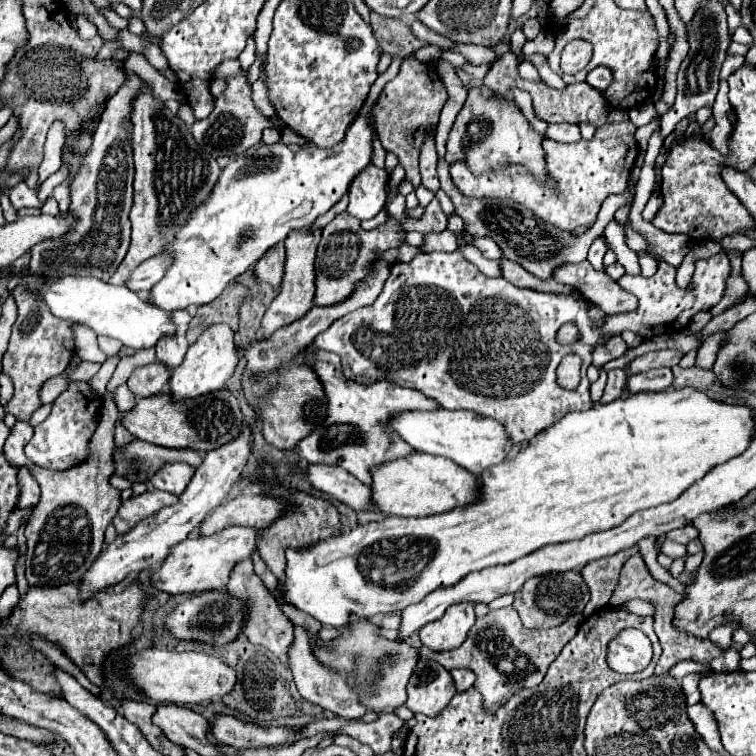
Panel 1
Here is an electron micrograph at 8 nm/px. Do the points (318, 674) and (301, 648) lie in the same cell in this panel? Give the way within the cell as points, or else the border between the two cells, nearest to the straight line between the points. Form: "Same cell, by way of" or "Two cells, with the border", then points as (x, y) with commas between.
Same cell, by way of (307, 661)

